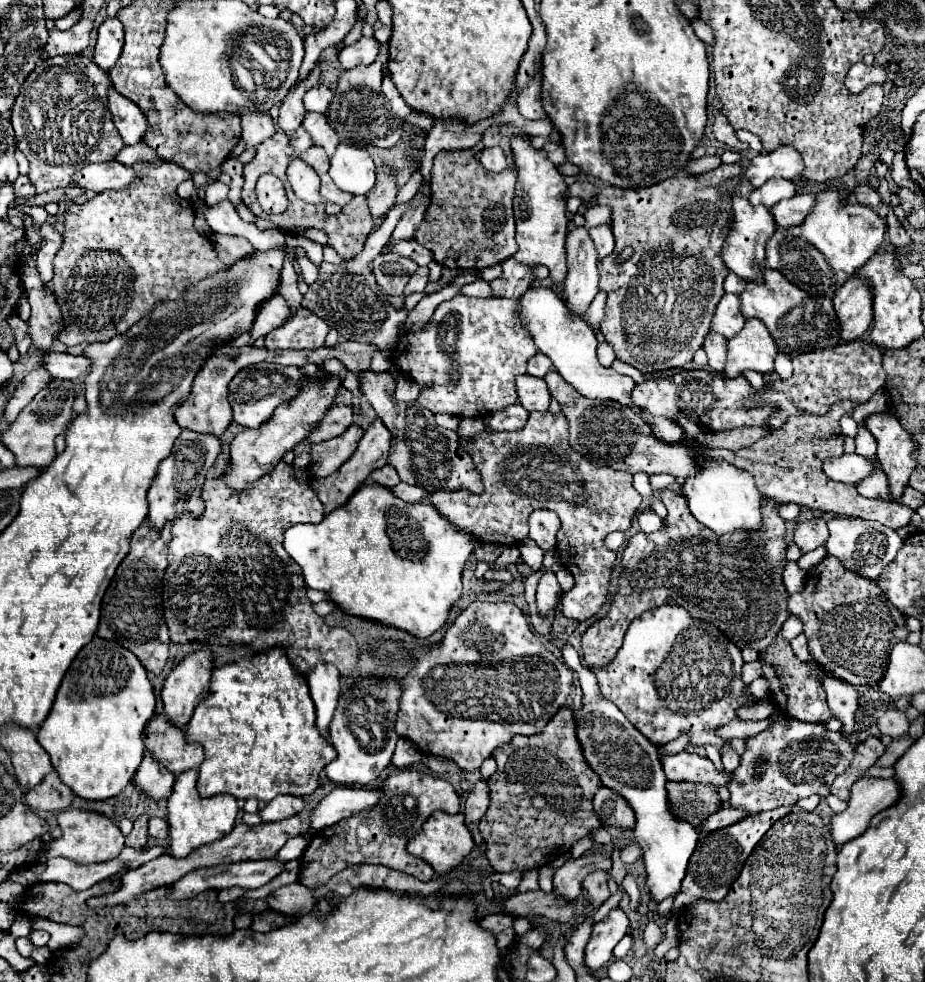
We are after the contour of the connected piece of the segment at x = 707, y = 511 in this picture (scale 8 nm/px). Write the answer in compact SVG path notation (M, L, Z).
M702 461L702 469L694 479L686 479L682 491L688 499L690 513L706 525L716 537L722 537L732 531L760 531L762 529L762 493L756 489L754 479L726 461Z

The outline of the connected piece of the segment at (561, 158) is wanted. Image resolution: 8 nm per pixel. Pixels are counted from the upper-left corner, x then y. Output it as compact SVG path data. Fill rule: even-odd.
M546 143L546 145L544 145L544 151L546 151L548 159L550 159L554 165L560 165L560 163L566 161L564 149L562 149L560 145L556 145L556 143Z

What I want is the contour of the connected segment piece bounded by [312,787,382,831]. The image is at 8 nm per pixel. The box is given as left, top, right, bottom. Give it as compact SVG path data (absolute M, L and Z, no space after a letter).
M336 787L312 811L312 829L320 831L364 809L372 809L382 799L382 789L350 789Z

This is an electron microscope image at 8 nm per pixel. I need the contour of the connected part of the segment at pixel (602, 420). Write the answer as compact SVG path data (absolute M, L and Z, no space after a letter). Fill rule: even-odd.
M552 369L544 377L550 395L562 405L562 413L566 415L570 427L570 447L576 453L582 453L592 465L602 465L626 473L668 473L674 475L680 483L686 477L694 477L698 473L698 461L692 459L690 449L686 445L662 445L654 433L650 433L650 427L634 413L634 409L626 409L626 405L614 405L614 401L604 401L602 405L596 405L592 399L582 397L570 383L562 379L562 375Z

